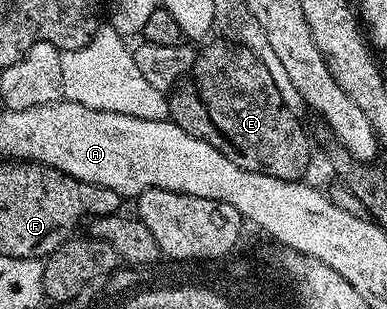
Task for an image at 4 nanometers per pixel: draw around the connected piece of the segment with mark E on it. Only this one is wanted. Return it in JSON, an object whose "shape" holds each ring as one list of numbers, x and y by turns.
{"shape":[[238,41,233,43,214,43,211,47,201,48,200,54,194,63,193,71,198,74,198,87,202,87,202,99,206,99,206,107,210,107,210,119,214,119,214,123,218,123,218,127,222,127,222,131,226,131,226,135,230,135,230,139,234,139,234,143,238,143,238,147,230,147,230,160,236,165,240,165,246,171,255,171,256,173,264,173,268,177,276,177,277,179,301,180,302,175,306,171,306,166,310,163,310,139,306,136,306,131,302,128,302,123,296,116,290,112,291,104,280,93,280,89,276,89,276,81,272,81,271,75,264,65,261,64,260,57]]}

